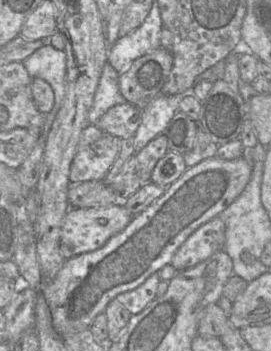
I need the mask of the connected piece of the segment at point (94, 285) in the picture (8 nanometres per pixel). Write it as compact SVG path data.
M215 156L207 158L193 167L188 167L184 174L177 181L175 181L173 184L166 188L166 191L161 197L154 201L145 210L135 215L130 223L126 226L126 228L120 233L111 237L104 246L97 250L66 259L63 263L62 268L52 280L44 280L42 276L41 292L49 306L52 317L52 324L56 332L60 335L65 335L68 333L80 332L86 328L90 328L95 317L105 311L105 307L112 299L114 299L117 295L121 293L131 291L137 288L153 273L159 272L165 265L170 264L173 256L175 255L179 247L194 231L196 231L201 225L205 224L211 219L218 217L234 200L236 200L240 196L240 194L243 192L244 188L249 182L251 174L252 162L250 161L248 156L240 157L234 160L223 160Z

